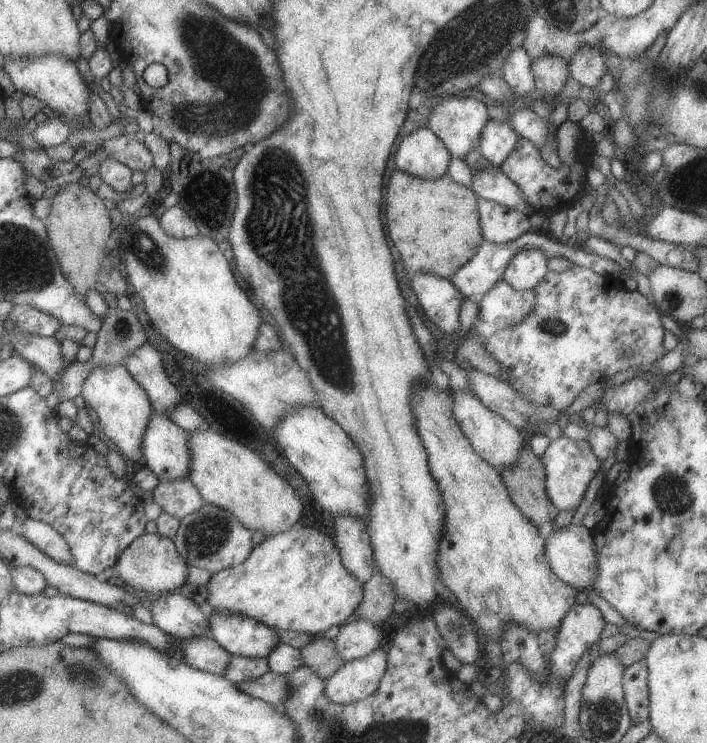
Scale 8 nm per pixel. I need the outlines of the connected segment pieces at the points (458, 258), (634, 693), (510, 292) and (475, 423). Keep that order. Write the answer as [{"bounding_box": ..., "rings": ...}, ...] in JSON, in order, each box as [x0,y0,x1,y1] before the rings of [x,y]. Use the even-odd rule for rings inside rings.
[{"bounding_box":[385,170,484,279],"rings":[[[395,170],[385,200],[385,204],[389,204],[385,206],[387,236],[397,248],[409,278],[423,272],[450,279],[484,241],[477,213],[478,197],[469,187],[455,183],[448,175],[421,179]]]},{"bounding_box":[622,659,648,724],"rings":[[[643,659],[625,667],[622,673],[624,704],[631,724],[648,721],[647,674]]]},{"bounding_box":[476,279,533,329],"rings":[[[504,279],[498,281],[476,304],[478,318],[495,329],[519,323],[533,307],[533,289],[514,290]]]},{"bounding_box":[451,391,526,472],"rings":[[[453,391],[451,394],[453,419],[475,453],[499,472],[514,465],[526,442],[521,432],[511,426],[507,420],[483,406],[469,391]]]}]

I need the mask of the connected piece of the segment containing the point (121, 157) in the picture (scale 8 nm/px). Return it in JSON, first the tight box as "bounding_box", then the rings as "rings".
{"bounding_box":[94,136,152,173],"rings":[[[132,136],[111,138],[103,141],[94,154],[99,162],[105,157],[113,158],[117,162],[126,165],[131,171],[137,170],[145,173],[152,164],[152,156],[144,144],[139,144]]]}

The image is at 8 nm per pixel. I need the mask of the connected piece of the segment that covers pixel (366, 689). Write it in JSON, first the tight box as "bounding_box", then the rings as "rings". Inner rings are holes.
{"bounding_box":[324,650,387,704],"rings":[[[373,650],[364,658],[345,661],[327,680],[324,694],[334,704],[358,702],[376,692],[384,676],[387,656],[383,650]]]}

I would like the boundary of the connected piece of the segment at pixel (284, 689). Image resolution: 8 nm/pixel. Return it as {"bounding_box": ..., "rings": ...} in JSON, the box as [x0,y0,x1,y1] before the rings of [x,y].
{"bounding_box":[236,671,288,711],"rings":[[[268,671],[260,678],[238,683],[236,688],[252,698],[262,699],[274,710],[284,711],[284,701],[288,696],[288,685],[285,675]]]}

